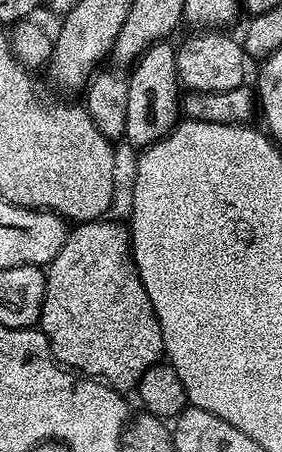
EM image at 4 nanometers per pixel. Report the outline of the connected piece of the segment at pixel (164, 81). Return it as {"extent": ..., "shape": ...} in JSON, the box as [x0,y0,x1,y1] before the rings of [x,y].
{"extent":[124,41,182,149],"shape":[[[168,41],[156,43],[143,51],[131,68],[132,75],[127,76],[124,139],[132,142],[136,149],[143,149],[158,139],[166,138],[182,115],[182,84],[176,68],[176,47],[170,44]]]}

